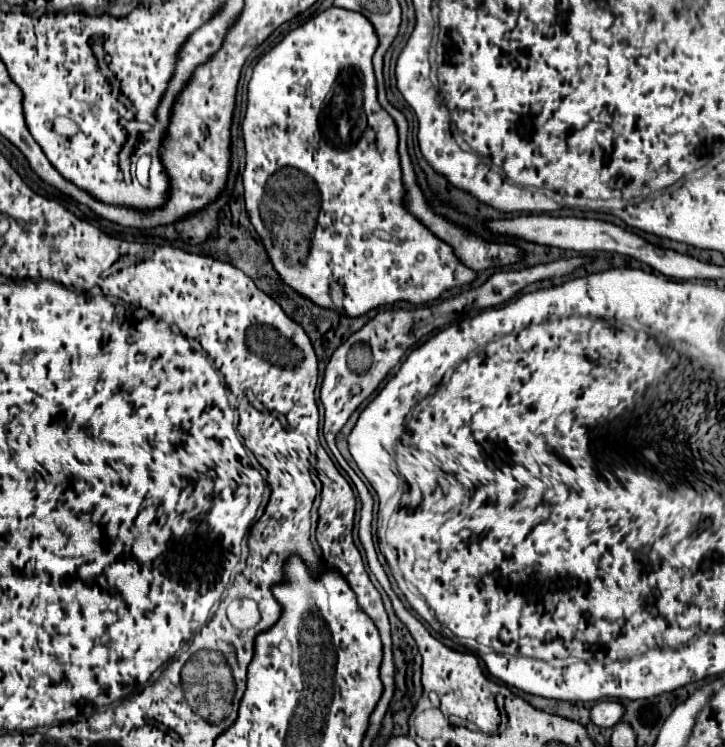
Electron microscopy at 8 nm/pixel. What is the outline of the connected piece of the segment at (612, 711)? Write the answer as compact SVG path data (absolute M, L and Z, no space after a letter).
M604 700L592 708L592 722L602 728L612 728L622 720L624 712L626 712L626 708L620 702Z

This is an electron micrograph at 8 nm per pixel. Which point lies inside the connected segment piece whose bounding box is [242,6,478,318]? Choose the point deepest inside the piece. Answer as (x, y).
(319, 147)

